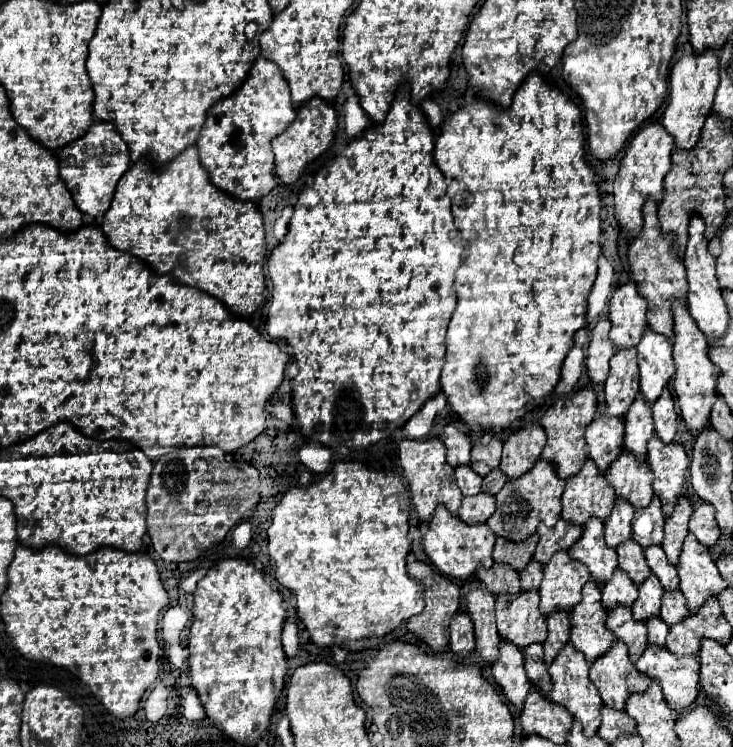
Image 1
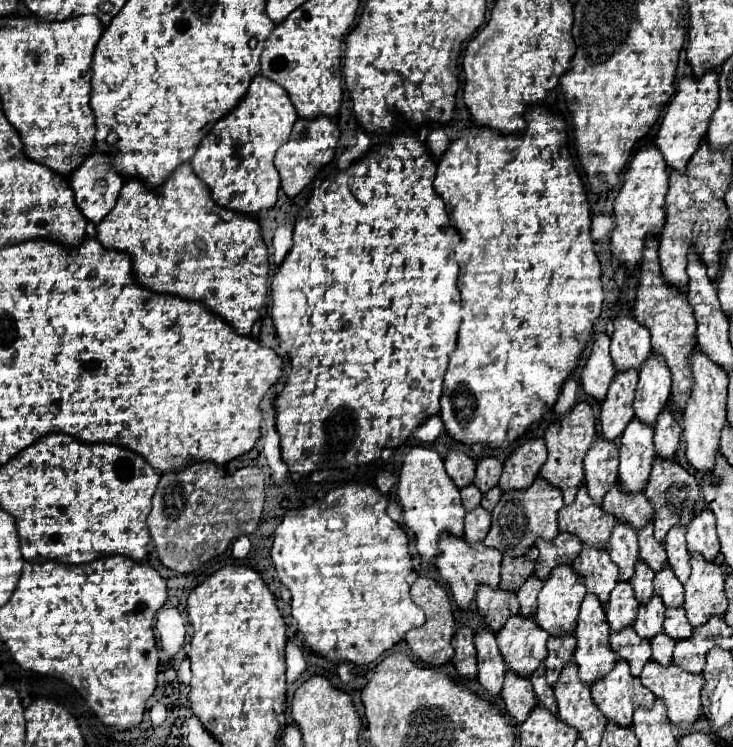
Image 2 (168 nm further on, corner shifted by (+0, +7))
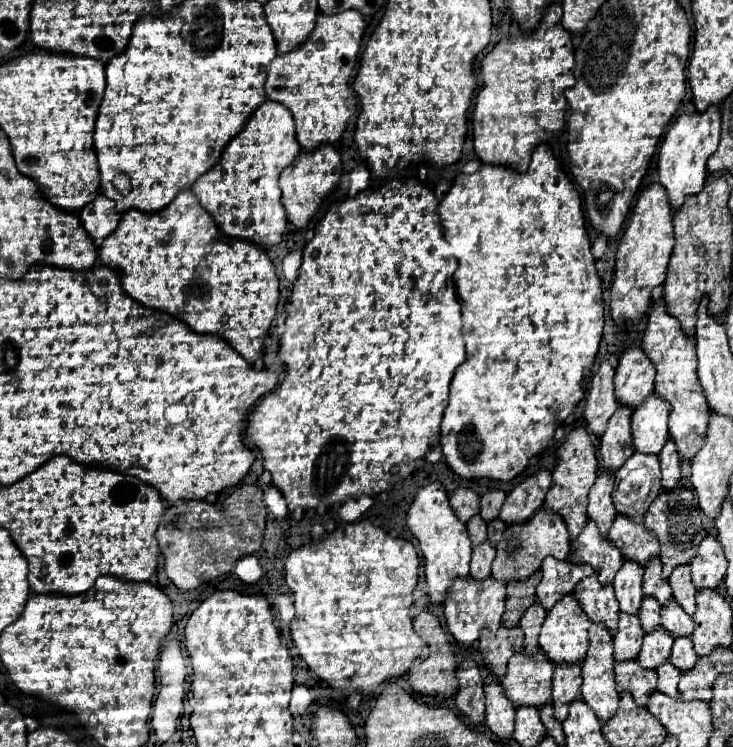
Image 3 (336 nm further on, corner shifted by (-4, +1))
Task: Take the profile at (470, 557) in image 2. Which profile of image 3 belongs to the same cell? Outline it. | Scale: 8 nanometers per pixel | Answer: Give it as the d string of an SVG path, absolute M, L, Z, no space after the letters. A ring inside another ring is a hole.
M472 577L454 581L448 603L444 603L444 617L446 617L446 629L452 633L454 643L462 647L470 647L480 639L482 629L498 629L502 613L504 613L504 597L506 597L506 585L496 581L494 577L488 577L486 581L476 581Z

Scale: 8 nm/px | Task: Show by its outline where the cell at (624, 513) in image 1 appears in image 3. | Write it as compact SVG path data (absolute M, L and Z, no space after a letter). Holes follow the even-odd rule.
M624 561L622 569L616 573L612 587L622 613L638 615L638 609L642 605L642 575L644 569L634 561Z

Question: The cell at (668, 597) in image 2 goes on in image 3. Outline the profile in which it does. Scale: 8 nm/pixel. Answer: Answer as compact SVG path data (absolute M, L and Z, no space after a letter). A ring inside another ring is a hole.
M670 601L666 607L662 607L662 619L660 625L672 635L672 637L690 637L690 633L694 631L694 621L692 617L688 617L686 613L682 613L684 609L676 603Z

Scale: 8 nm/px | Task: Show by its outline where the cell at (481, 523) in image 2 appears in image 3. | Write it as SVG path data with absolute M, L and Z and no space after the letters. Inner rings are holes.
M488 541L474 549L472 561L470 561L470 575L472 575L472 579L484 581L490 575L490 565L494 561L494 555L496 555L496 551L494 551L494 547Z

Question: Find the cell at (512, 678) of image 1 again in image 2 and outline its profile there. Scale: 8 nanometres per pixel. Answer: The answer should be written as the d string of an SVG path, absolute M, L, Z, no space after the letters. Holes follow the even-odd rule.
M510 669L506 671L506 677L504 677L502 699L506 703L506 711L516 719L516 723L522 723L532 711L532 707L538 703L534 689L530 687L530 679Z

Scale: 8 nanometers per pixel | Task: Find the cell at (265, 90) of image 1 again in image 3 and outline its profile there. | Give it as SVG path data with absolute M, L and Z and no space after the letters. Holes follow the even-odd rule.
M266 101L254 111L244 129L228 143L218 165L192 185L192 193L198 197L200 205L214 215L218 229L226 237L244 239L260 247L278 245L286 229L278 177L282 169L296 161L298 153L300 145L296 141L292 113L280 103Z

